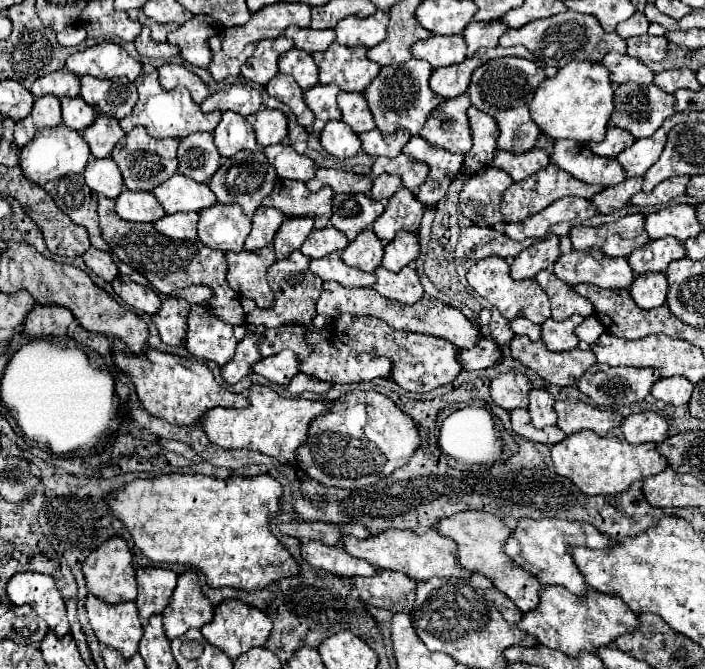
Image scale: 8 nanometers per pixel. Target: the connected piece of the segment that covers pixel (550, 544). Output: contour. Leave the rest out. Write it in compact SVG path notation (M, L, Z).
M521 519L517 523L517 529L505 543L505 553L523 569L537 575L537 579L543 585L563 585L571 593L577 593L577 597L585 597L585 577L577 569L569 547L587 547L587 549L609 549L613 547L613 541L605 535L601 535L593 525L587 525L583 521L561 521L561 519Z

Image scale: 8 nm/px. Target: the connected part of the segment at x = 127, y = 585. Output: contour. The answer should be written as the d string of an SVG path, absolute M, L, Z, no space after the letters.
M111 537L105 541L105 545L97 547L85 561L83 573L87 579L87 589L91 595L97 595L105 599L107 603L123 603L123 601L135 601L137 597L137 583L135 583L135 571L131 563L131 551L123 537Z

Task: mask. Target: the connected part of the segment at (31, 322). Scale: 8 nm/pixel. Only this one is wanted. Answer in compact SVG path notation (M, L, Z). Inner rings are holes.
M35 305L23 323L23 333L29 337L63 337L73 319L73 313L65 307Z

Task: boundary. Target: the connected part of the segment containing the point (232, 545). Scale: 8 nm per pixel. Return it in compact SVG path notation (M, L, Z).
M159 475L153 479L135 479L123 489L109 495L107 503L135 539L135 545L155 563L191 565L207 575L211 587L235 587L245 591L259 591L279 579L299 575L299 565L283 543L271 533L271 517L281 513L283 487L269 475L257 477L229 477L215 479L205 475Z

